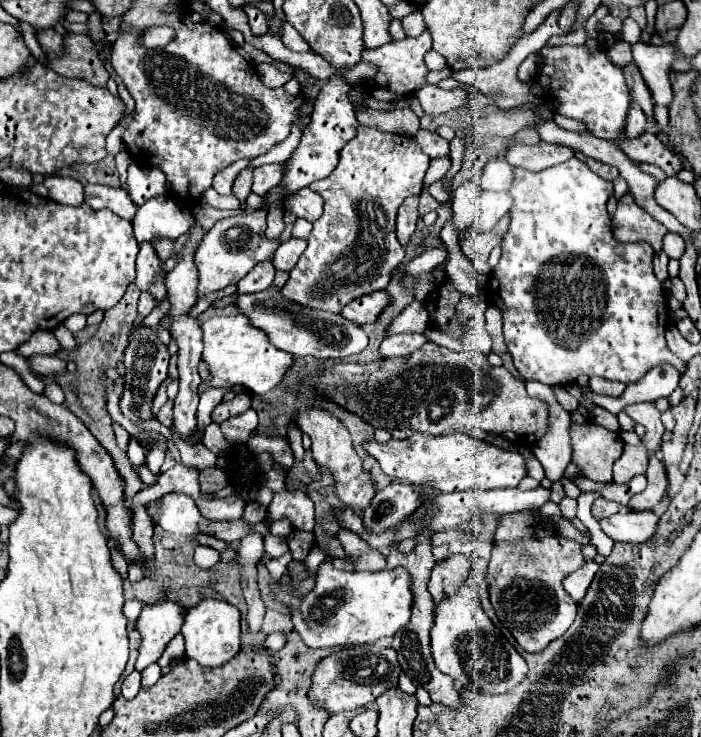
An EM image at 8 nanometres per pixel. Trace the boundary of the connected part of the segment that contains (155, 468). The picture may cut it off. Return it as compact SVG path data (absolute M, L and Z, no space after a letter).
M161 443L161 445L155 445L149 453L147 453L147 467L153 475L159 475L161 473L161 465L165 461L165 451L167 451L167 445Z

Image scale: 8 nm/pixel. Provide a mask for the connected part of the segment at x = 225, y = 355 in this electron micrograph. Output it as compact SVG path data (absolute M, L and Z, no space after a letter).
M245 315L211 317L205 323L201 323L201 331L203 331L203 345L205 345L203 361L209 369L209 381L203 381L199 385L197 395L203 395L211 387L231 389L233 385L243 385L255 395L265 395L281 381L285 369L293 361L293 355L271 345L263 331L251 327Z

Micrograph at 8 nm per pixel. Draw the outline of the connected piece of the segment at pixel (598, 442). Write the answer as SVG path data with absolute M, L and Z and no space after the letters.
M571 421L569 435L573 447L573 463L577 465L577 469L591 481L601 483L613 481L611 467L621 453L619 433L613 433L605 427L595 427L589 421L585 423Z

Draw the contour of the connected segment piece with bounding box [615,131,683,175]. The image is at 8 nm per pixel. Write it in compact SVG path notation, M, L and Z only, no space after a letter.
M643 133L635 139L621 139L615 141L615 145L633 161L639 163L651 163L661 167L667 175L677 175L677 171L683 167L681 157L669 149L667 145L663 145L655 133Z

